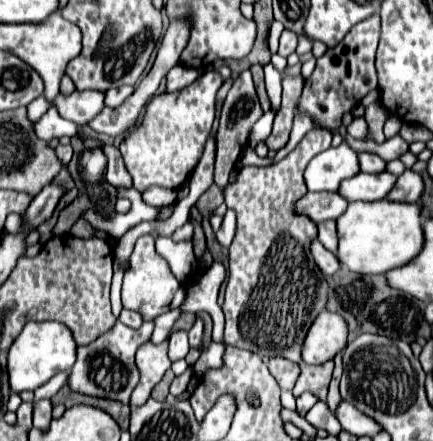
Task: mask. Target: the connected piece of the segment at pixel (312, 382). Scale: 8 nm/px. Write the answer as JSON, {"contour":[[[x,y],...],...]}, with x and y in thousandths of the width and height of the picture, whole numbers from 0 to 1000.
{"contour":[[[718,295],[681,331],[681,340],[667,345],[649,367],[626,372],[626,376],[603,376],[603,381],[561,376],[552,381],[543,408],[515,426],[524,472],[547,485],[547,526],[529,558],[529,630],[524,630],[520,689],[515,689],[515,707],[524,726],[520,776],[529,785],[580,794],[598,807],[654,807],[663,816],[691,821],[695,853],[691,853],[691,884],[677,884],[681,902],[691,902],[700,889],[718,889],[737,907],[751,907],[771,839],[769,816],[741,828],[700,825],[695,816],[700,762],[709,757],[709,744],[718,739],[727,717],[741,703],[751,703],[755,639],[746,635],[746,621],[727,608],[727,594],[718,590],[718,576],[709,571],[718,544],[727,544],[727,508],[709,499],[709,490],[681,490],[672,472],[672,458],[681,458],[691,444],[709,435],[700,417],[704,376],[714,372],[723,354],[755,340],[760,331],[764,331],[764,299]]]}

